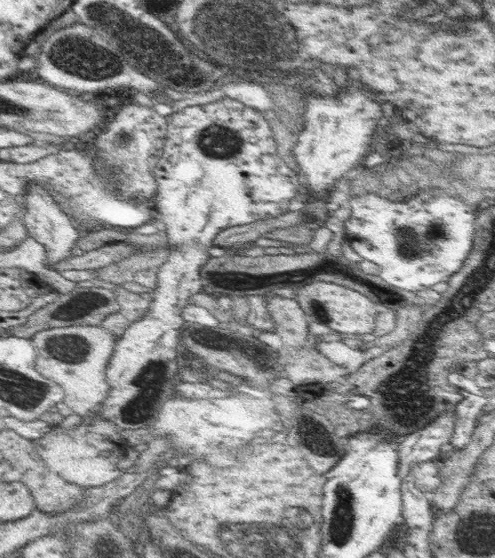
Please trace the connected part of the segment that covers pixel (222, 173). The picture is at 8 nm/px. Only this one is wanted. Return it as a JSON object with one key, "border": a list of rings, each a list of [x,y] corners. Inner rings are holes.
{"border":[[[225,96],[223,99],[209,104],[186,106],[185,109],[181,109],[181,111],[177,111],[177,113],[170,115],[170,117],[167,118],[167,121],[169,135],[166,135],[166,138],[164,139],[164,147],[159,154],[155,169],[152,169],[152,172],[156,184],[158,185],[153,201],[161,213],[169,215],[169,221],[167,221],[167,225],[163,230],[167,236],[166,240],[170,247],[170,254],[168,260],[156,270],[156,287],[152,292],[153,299],[150,302],[148,313],[141,320],[128,323],[127,329],[120,334],[119,339],[116,341],[115,351],[107,365],[107,382],[113,387],[113,391],[109,394],[109,399],[105,399],[103,403],[105,403],[107,411],[111,411],[111,419],[113,419],[113,423],[117,423],[117,421],[123,421],[123,423],[154,423],[156,415],[161,409],[161,405],[163,405],[171,395],[175,395],[175,386],[180,381],[178,377],[178,360],[182,354],[180,335],[183,328],[187,327],[187,323],[182,317],[182,309],[188,305],[187,300],[190,295],[203,291],[203,281],[201,279],[200,269],[204,264],[203,259],[209,257],[209,255],[205,255],[204,253],[206,253],[207,249],[211,249],[211,247],[214,246],[213,239],[215,239],[223,229],[227,229],[227,227],[247,225],[247,223],[253,223],[253,221],[259,221],[259,219],[267,219],[267,217],[277,217],[279,214],[282,214],[283,211],[289,211],[288,207],[291,205],[291,201],[296,199],[301,186],[298,182],[296,172],[288,167],[284,160],[278,155],[271,154],[277,153],[277,148],[276,143],[274,143],[271,125],[265,120],[264,115],[240,101]]]}

